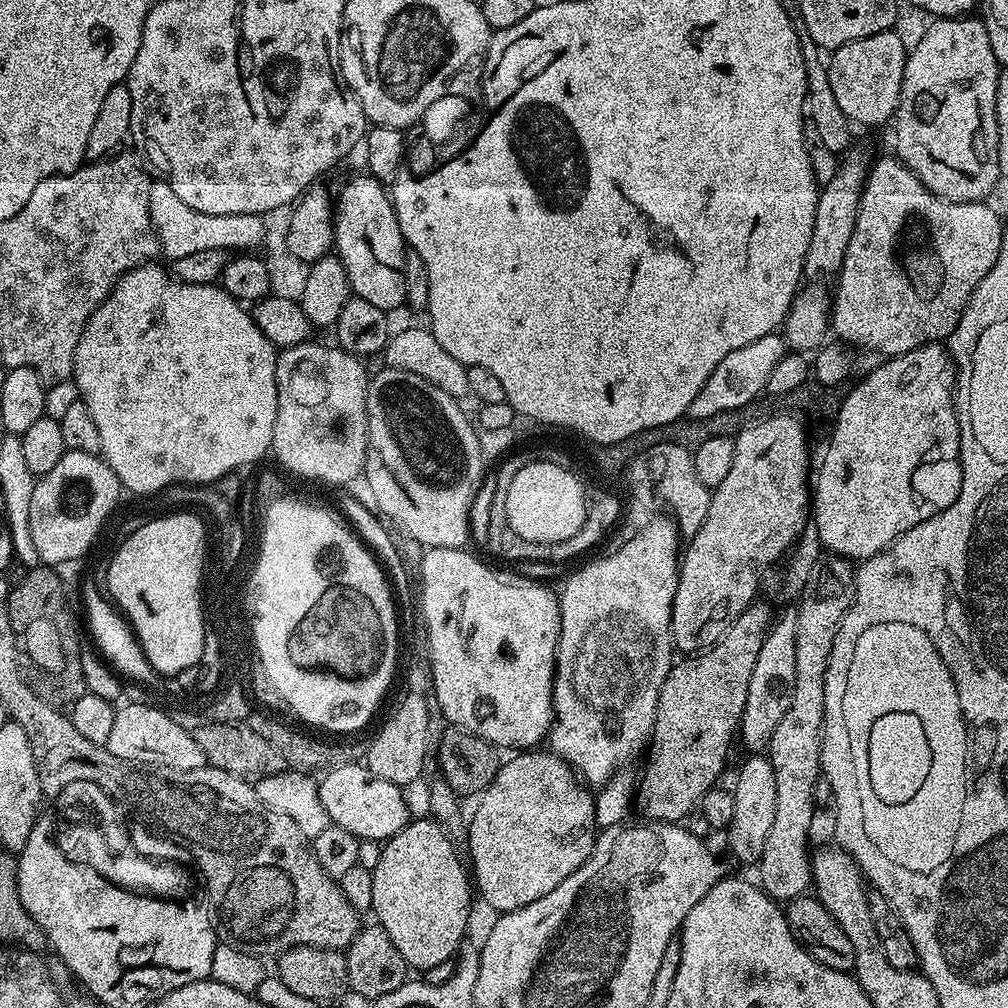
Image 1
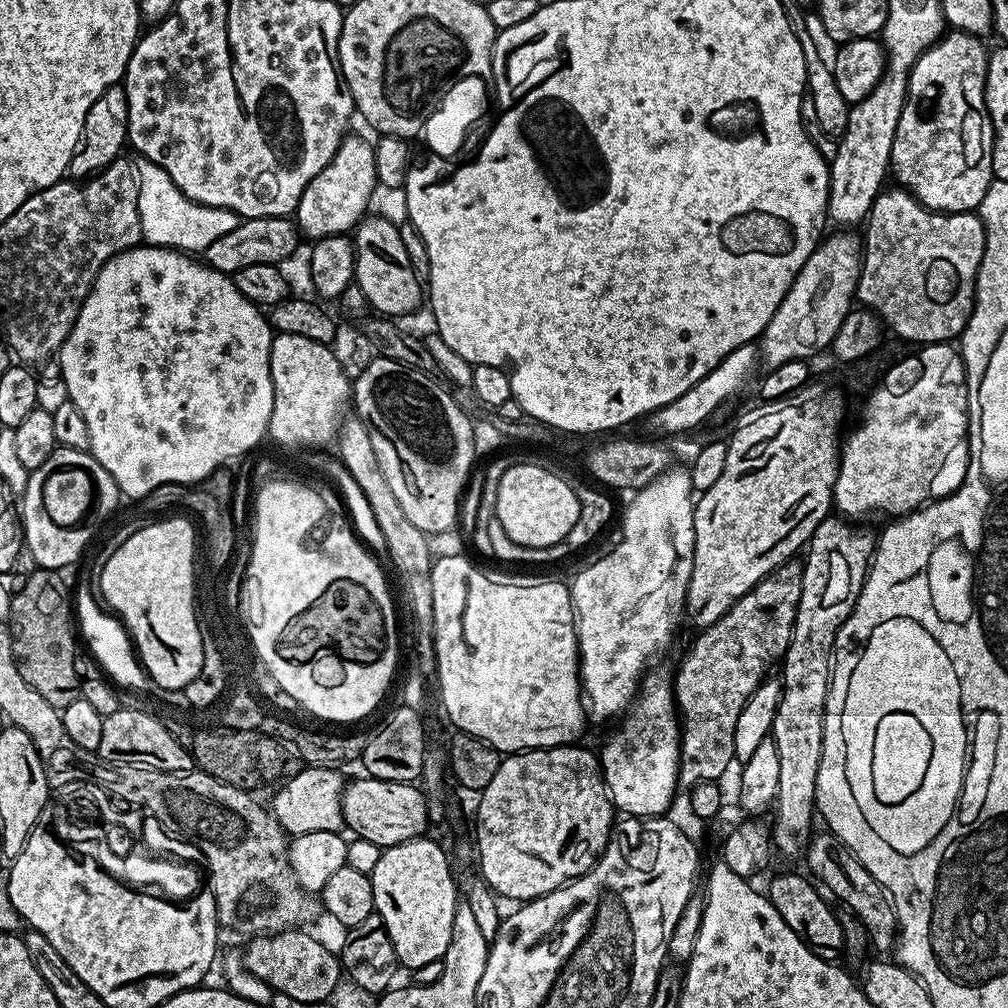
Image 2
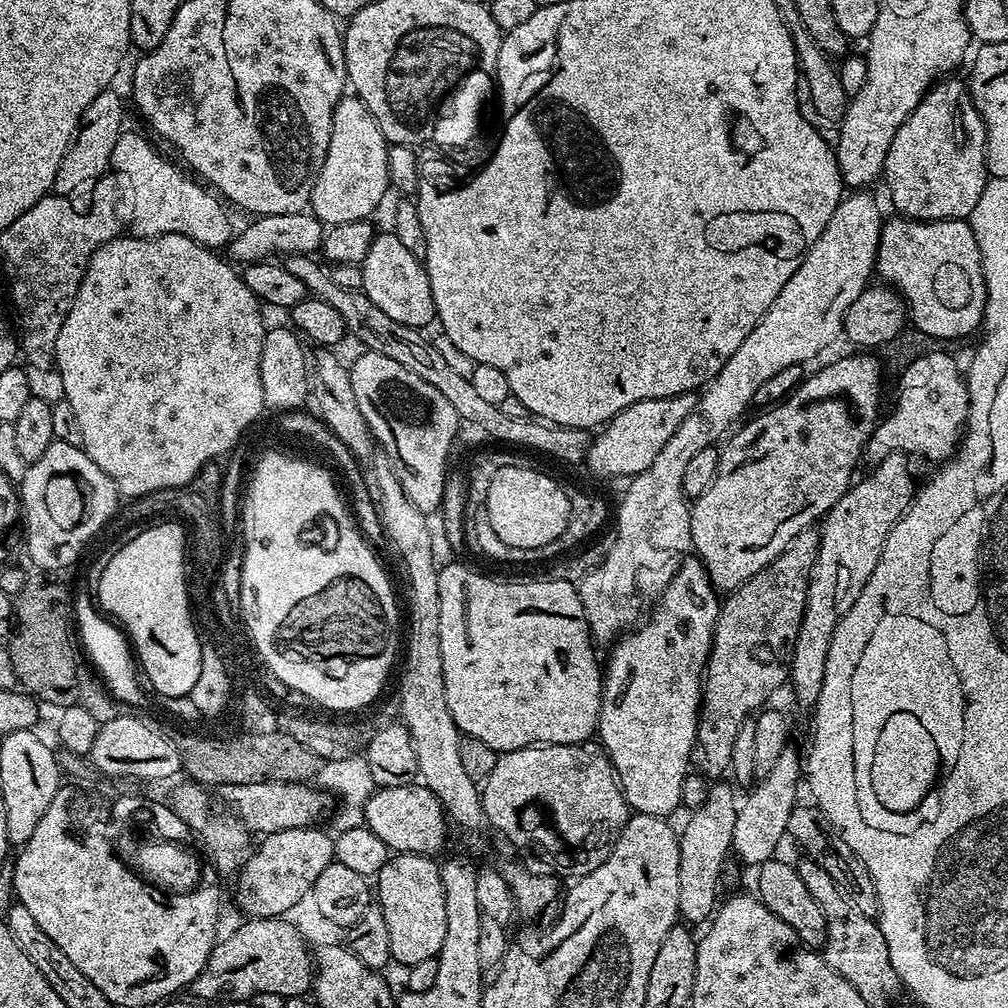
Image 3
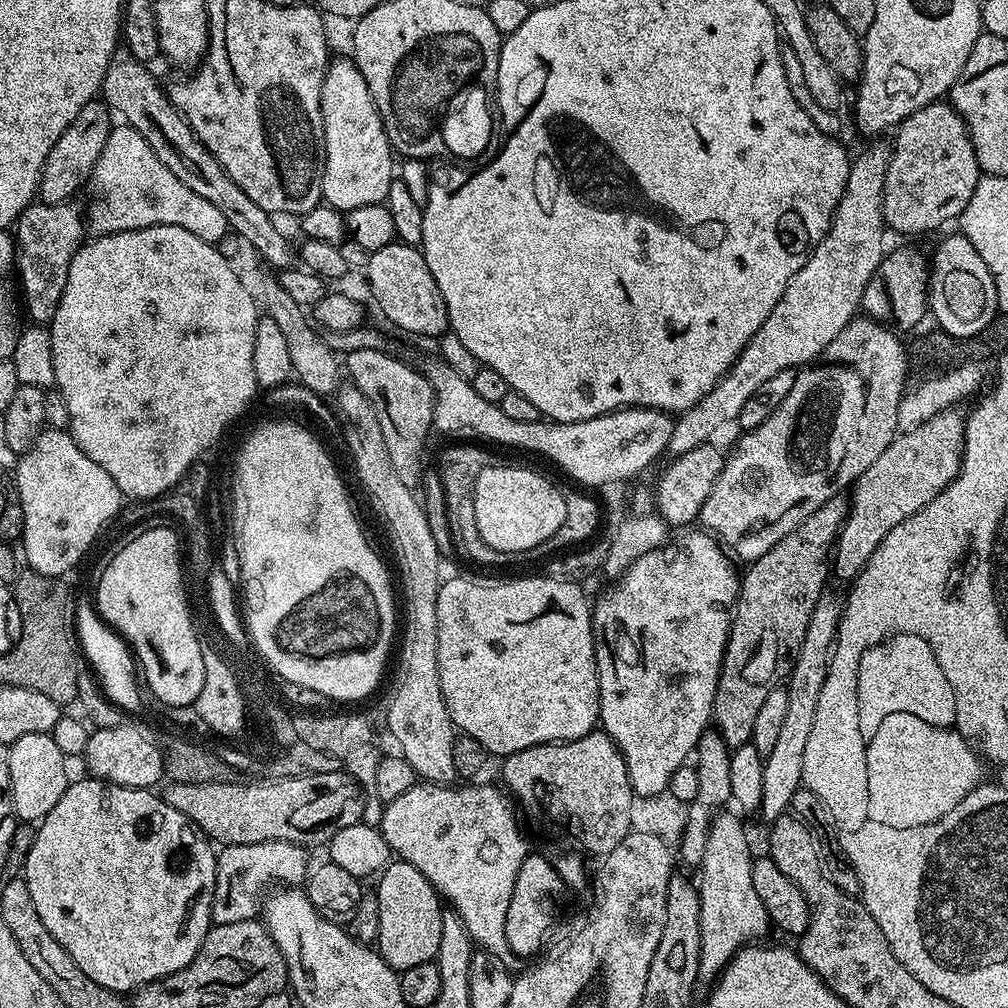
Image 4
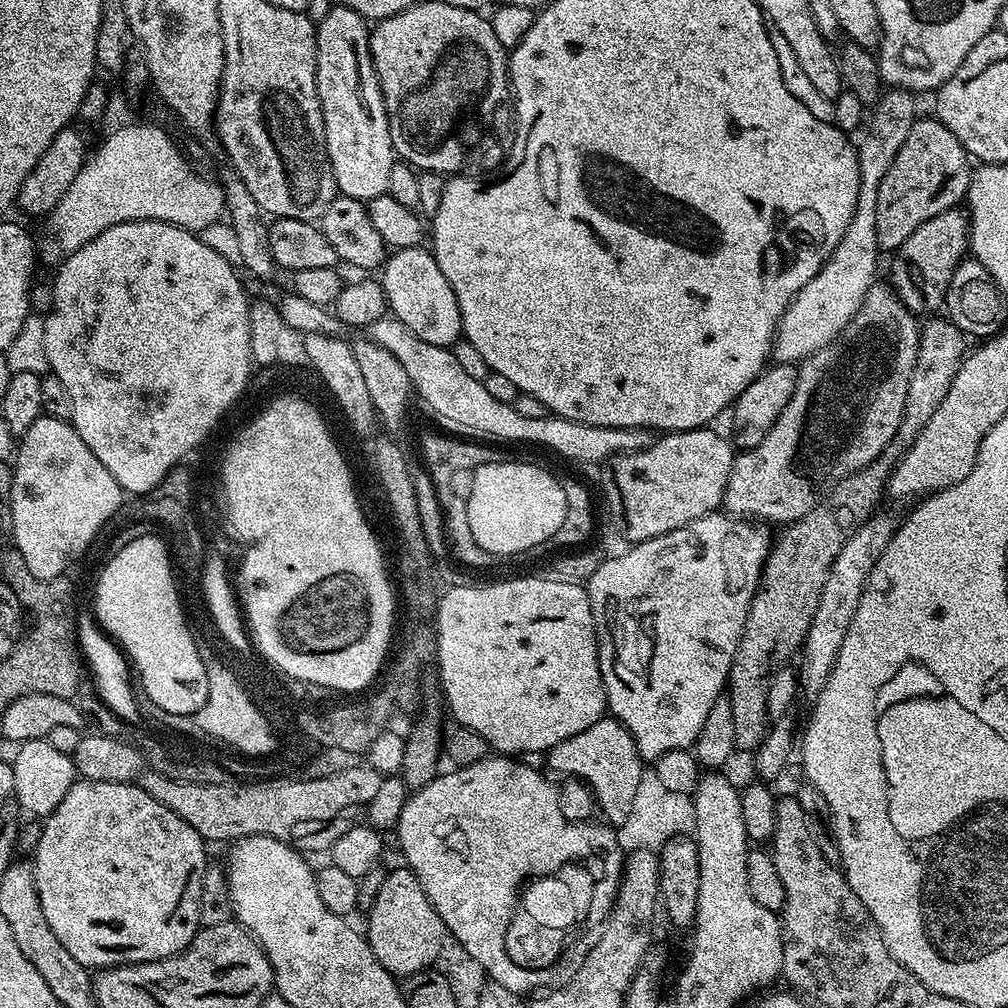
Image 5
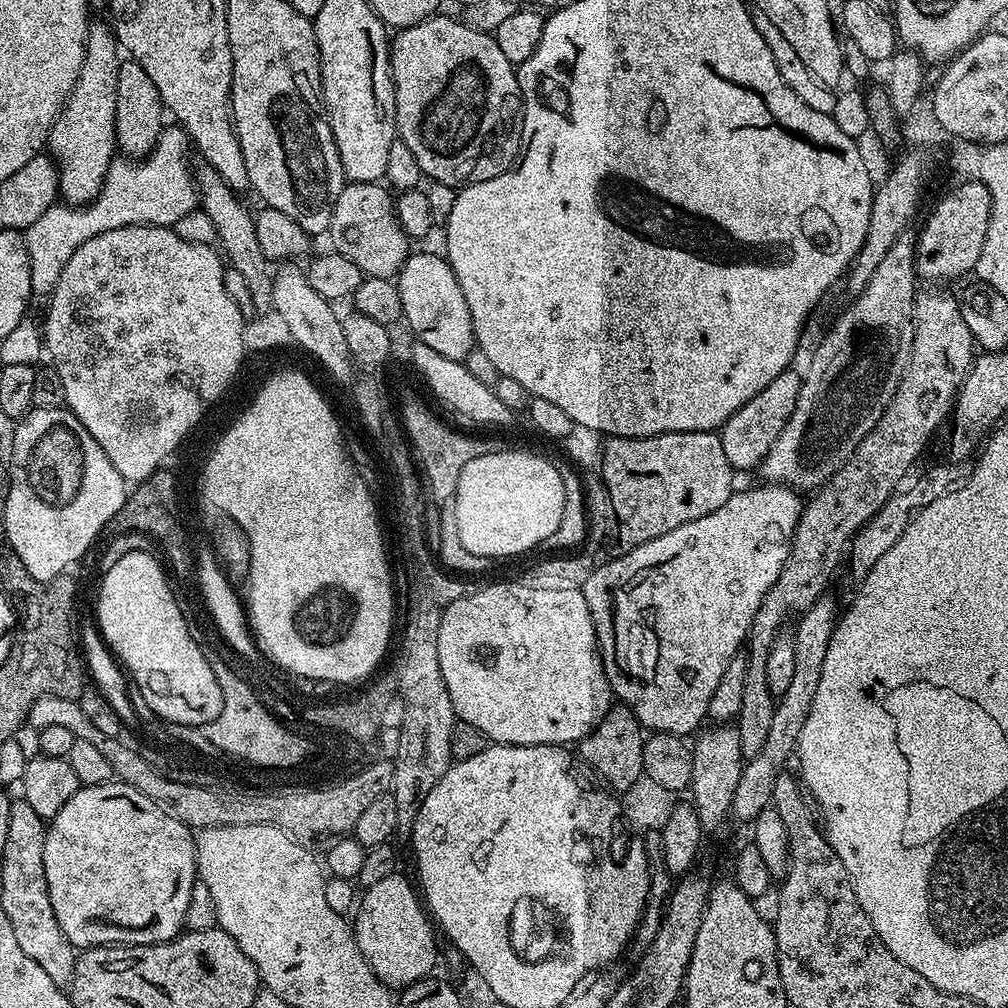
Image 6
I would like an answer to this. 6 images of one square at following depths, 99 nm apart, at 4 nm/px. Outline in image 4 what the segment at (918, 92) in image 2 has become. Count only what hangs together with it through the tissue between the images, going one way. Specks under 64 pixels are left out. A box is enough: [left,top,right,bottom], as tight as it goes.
[884,102,981,236]

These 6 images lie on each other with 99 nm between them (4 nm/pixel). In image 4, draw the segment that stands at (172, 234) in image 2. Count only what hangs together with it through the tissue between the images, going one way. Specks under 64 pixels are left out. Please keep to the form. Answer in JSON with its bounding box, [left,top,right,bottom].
[86,124,229,243]

